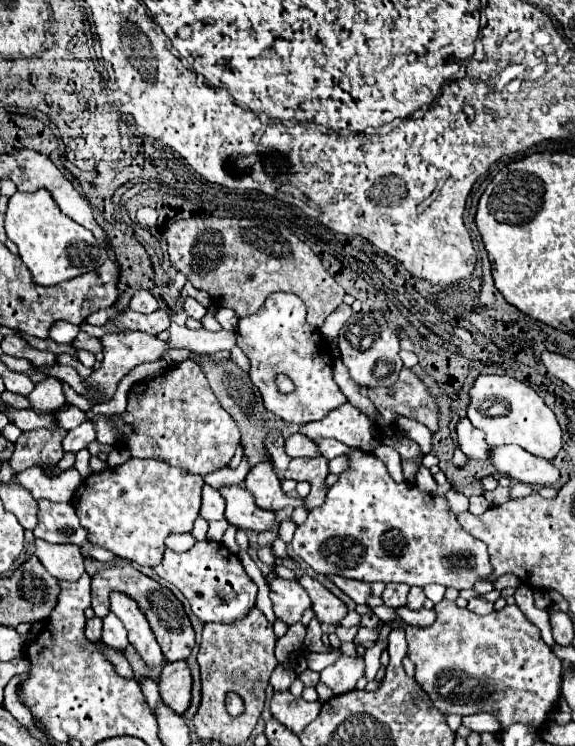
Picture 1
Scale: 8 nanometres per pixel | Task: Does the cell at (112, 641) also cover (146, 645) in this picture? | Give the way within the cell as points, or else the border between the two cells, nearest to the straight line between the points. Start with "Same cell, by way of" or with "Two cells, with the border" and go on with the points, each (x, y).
Two cells, with the border (110, 612), (113, 612), (117, 617), (119, 617), (121, 623), (123, 623), (123, 625), (125, 626), (125, 629), (128, 633), (129, 644)

